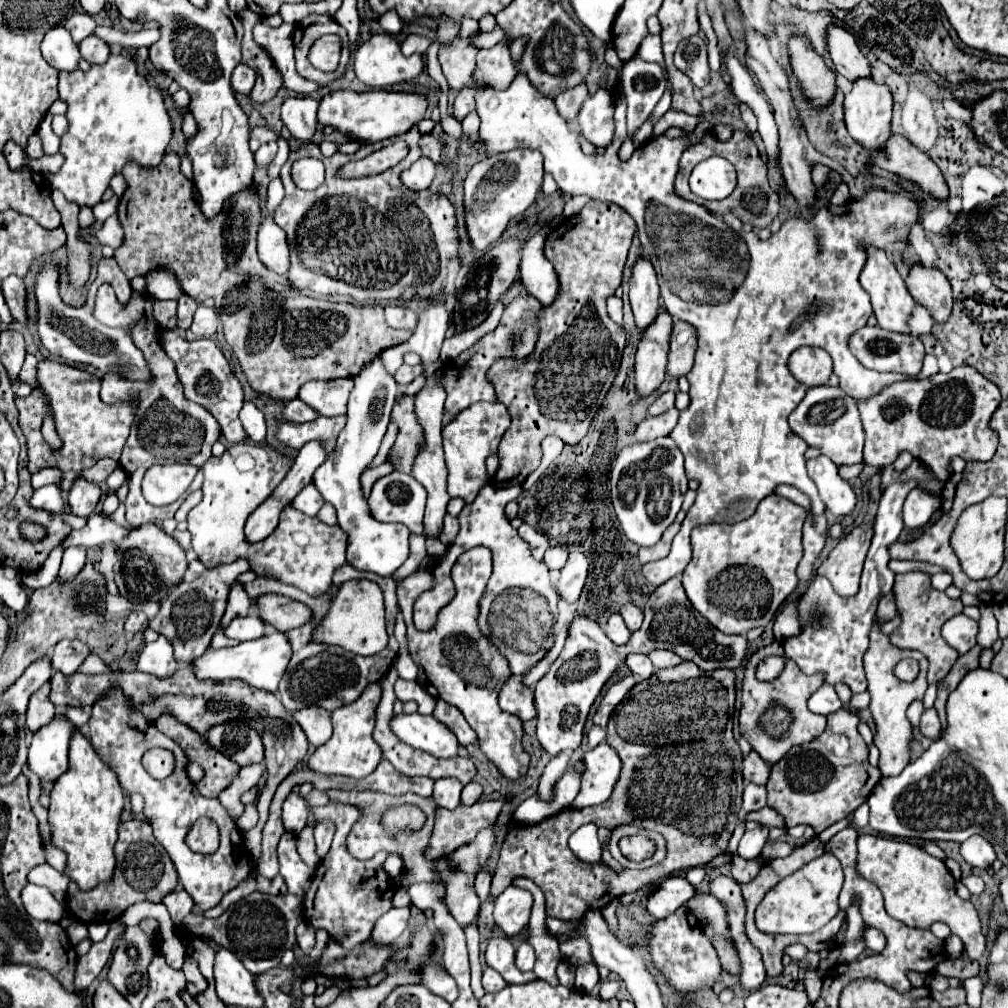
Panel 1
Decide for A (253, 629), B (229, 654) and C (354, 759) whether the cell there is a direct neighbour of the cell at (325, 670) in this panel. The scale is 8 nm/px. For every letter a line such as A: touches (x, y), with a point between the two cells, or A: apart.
A: apart
B: touches (282, 675)
C: touches (355, 699)

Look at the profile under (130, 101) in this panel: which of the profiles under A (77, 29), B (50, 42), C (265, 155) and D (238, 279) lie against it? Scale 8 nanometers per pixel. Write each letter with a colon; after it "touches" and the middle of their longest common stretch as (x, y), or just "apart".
A: apart
B: touches (69, 71)
C: apart
D: touches (141, 164)

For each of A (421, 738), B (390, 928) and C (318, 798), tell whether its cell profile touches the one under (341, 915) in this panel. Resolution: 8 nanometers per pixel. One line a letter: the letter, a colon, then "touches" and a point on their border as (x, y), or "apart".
A: apart
B: touches (379, 918)
C: touches (321, 805)

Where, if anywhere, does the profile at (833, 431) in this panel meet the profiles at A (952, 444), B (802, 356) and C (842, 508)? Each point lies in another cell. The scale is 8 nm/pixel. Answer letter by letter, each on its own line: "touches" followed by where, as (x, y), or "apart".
A: touches (862, 428)
B: touches (817, 384)
C: touches (830, 459)

